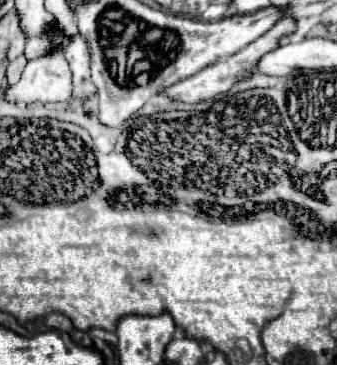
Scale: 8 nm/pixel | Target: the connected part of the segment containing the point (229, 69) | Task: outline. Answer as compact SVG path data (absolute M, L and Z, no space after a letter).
M283 18L269 32L265 32L261 38L257 38L253 44L249 44L243 50L239 50L237 54L233 54L233 56L229 56L225 60L219 60L219 62L203 68L201 72L173 84L171 88L165 90L165 94L175 98L175 100L181 100L181 102L203 102L207 98L215 98L217 94L227 94L233 84L237 84L241 80L247 80L253 72L257 72L257 64L267 54L267 50L275 50L281 44L283 38L289 38L293 34L295 34L295 20L293 18Z

